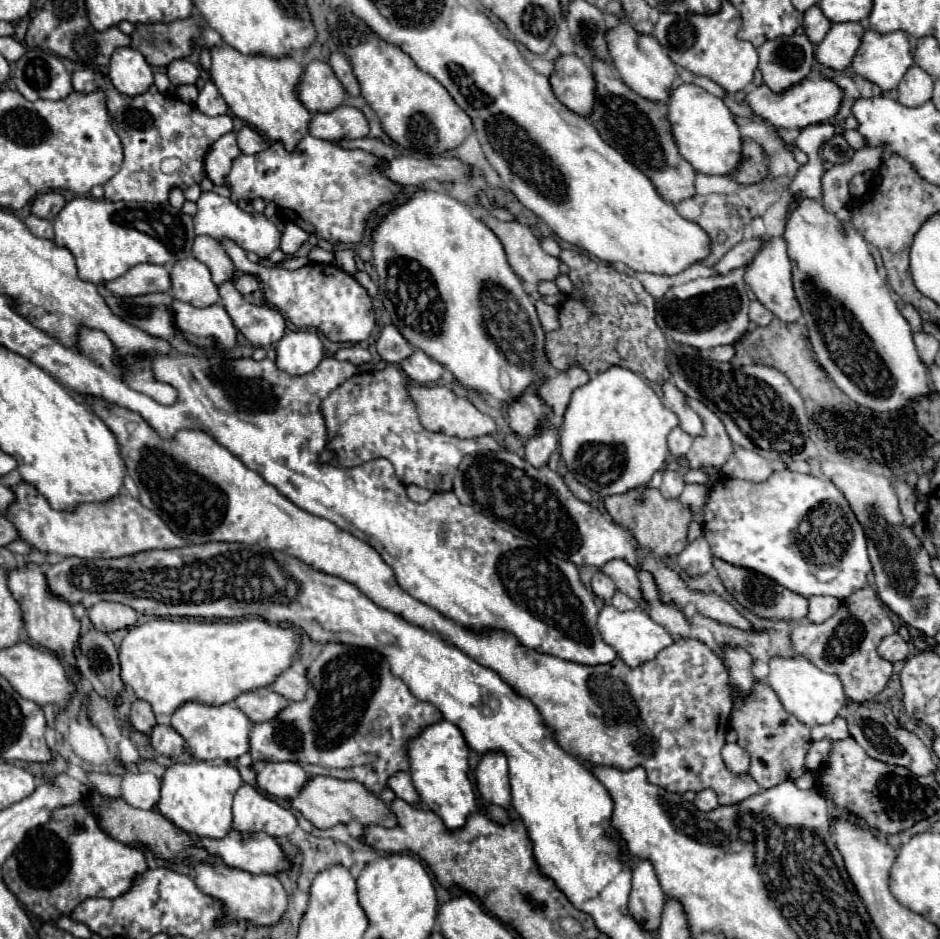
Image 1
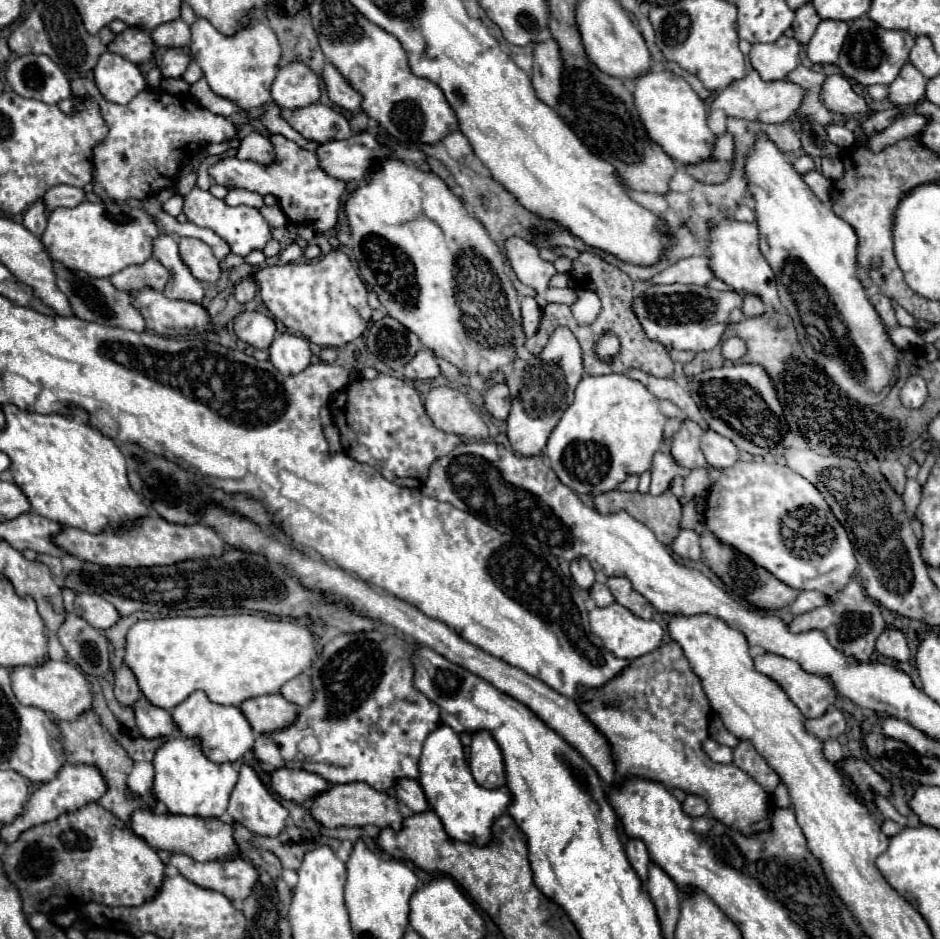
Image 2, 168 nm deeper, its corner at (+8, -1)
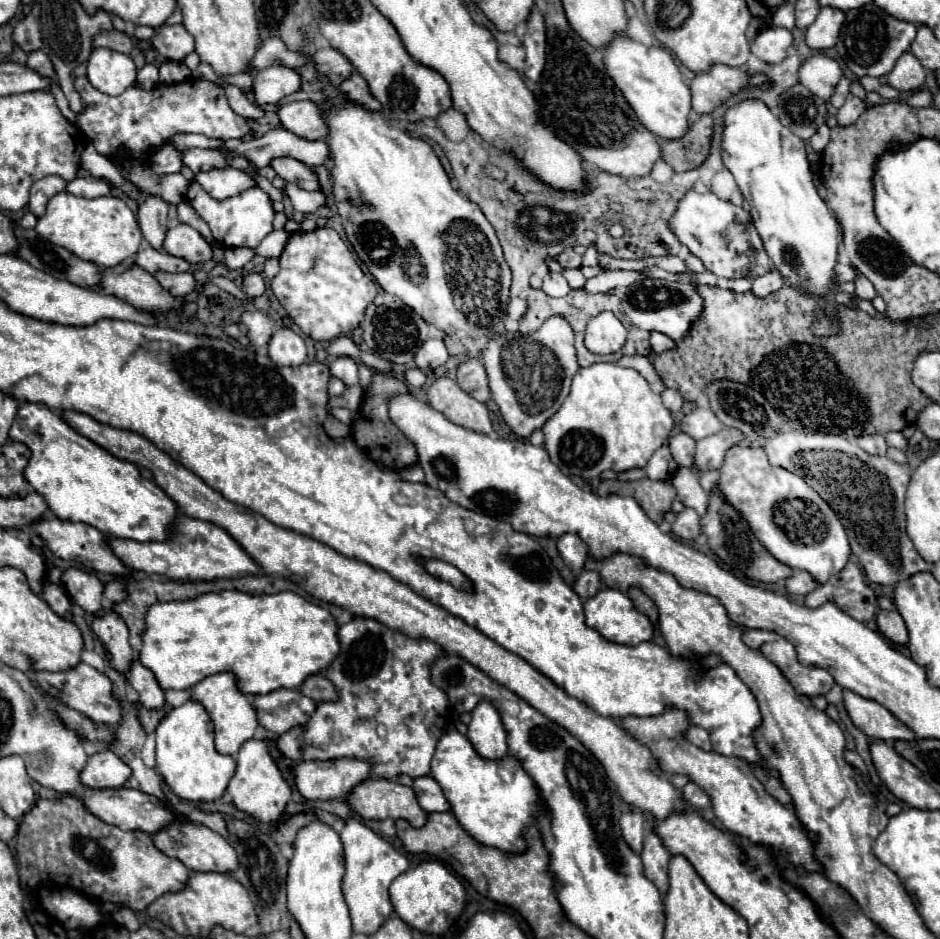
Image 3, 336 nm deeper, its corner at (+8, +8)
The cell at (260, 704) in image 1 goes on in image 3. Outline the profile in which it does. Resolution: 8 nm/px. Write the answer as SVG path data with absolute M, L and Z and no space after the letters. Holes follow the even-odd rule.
M278 688L270 694L252 698L258 722L276 734L284 734L290 728L304 726L316 710L316 702L304 696L300 690Z

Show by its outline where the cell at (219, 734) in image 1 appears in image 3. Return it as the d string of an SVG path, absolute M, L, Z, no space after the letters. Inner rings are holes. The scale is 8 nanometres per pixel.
M220 672L214 676L204 678L202 682L198 682L192 690L190 696L194 696L194 700L198 700L210 714L212 724L214 724L214 734L216 734L216 750L220 754L230 754L236 756L240 746L250 740L258 728L258 720L256 720L256 710L252 708L252 704L248 702L246 694L242 694L238 690L236 684L236 676L232 672Z

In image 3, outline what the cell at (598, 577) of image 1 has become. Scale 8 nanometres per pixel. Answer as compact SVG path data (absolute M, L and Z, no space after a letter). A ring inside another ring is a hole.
M576 534L560 536L556 540L556 546L558 546L558 552L564 558L566 566L570 566L574 570L582 570L582 560L586 560L586 556L588 556L588 548Z

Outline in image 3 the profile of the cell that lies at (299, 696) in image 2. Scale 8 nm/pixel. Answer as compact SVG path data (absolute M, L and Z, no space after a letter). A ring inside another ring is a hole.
M310 676L306 682L300 686L300 692L304 696L310 696L314 702L330 702L338 698L336 688L326 676Z

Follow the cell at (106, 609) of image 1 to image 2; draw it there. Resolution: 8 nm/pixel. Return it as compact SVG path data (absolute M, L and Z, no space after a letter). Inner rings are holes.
M82 593L82 595L76 597L74 607L76 607L76 613L82 619L86 619L94 629L100 629L100 631L106 631L106 629L114 627L116 621L120 619L118 609L100 595Z

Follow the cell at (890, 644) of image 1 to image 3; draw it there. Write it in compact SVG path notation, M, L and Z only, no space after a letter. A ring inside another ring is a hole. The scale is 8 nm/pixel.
M880 610L876 616L876 622L878 622L878 630L888 640L892 640L894 644L900 644L900 646L908 644L908 630L906 630L906 624L898 612Z

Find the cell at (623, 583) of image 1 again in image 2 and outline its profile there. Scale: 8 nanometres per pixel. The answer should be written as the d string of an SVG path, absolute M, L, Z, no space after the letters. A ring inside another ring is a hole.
M608 577L604 583L614 593L614 599L620 605L624 605L626 609L630 609L634 615L638 615L642 619L652 619L652 607L638 591L632 589L628 577Z

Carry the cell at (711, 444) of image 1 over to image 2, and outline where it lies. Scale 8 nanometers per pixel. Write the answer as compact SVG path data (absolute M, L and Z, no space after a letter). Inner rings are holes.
M632 369L628 375L630 375L632 379L636 379L636 381L640 381L640 383L642 383L652 395L656 395L658 399L668 399L668 401L676 403L676 405L686 413L686 417L692 419L692 421L696 421L704 431L708 429L708 423L704 421L704 417L702 417L698 405L694 405L690 393L684 389L682 383L678 383L678 381L674 381L674 379L670 379L670 377L668 377L668 379L650 377L650 375L646 375L646 373L638 371L638 369Z

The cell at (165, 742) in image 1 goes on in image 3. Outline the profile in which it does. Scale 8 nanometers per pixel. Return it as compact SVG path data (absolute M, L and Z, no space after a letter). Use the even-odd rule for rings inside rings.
M132 660L128 670L128 682L138 690L140 704L146 708L162 708L164 706L164 690L160 688L156 676L140 664L140 660Z

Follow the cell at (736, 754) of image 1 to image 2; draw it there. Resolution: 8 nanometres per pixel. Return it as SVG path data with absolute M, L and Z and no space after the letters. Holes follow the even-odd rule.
M706 739L706 753L712 761L716 763L724 763L724 765L730 765L732 763L732 749L728 745L722 745L714 739Z

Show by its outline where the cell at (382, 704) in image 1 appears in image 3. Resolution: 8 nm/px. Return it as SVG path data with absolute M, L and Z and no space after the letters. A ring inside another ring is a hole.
M358 616L352 622L340 626L340 654L326 672L326 678L338 688L340 698L336 702L318 704L314 716L306 726L292 728L280 736L280 752L290 760L332 760L332 758L368 758L374 764L372 776L394 780L400 774L412 778L426 776L430 772L430 760L442 732L450 724L450 702L444 690L430 680L430 668L434 660L446 656L446 650L426 638L408 638L402 632L394 632L378 620ZM366 712L380 712L380 720L388 728L386 738L376 738L376 722Z

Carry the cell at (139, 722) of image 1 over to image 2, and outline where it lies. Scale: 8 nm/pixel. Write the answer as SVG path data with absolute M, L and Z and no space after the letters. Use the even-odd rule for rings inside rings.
M122 665L120 671L116 673L116 679L114 679L114 693L116 693L118 703L124 705L124 707L134 707L134 703L142 697L134 675L132 675L130 669L126 669L124 665Z

